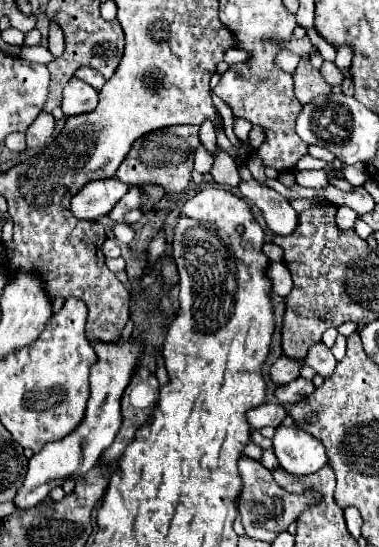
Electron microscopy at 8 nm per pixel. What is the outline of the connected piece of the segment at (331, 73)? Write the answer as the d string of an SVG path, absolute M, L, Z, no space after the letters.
M324 61L322 67L320 67L320 73L322 73L322 77L326 79L326 83L330 83L330 85L342 85L344 75L338 71L338 67L334 67L334 63Z

